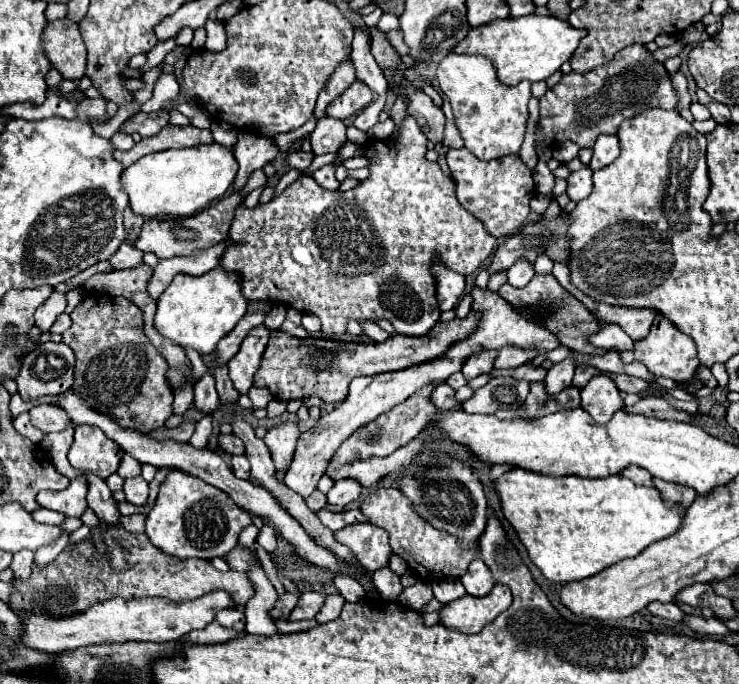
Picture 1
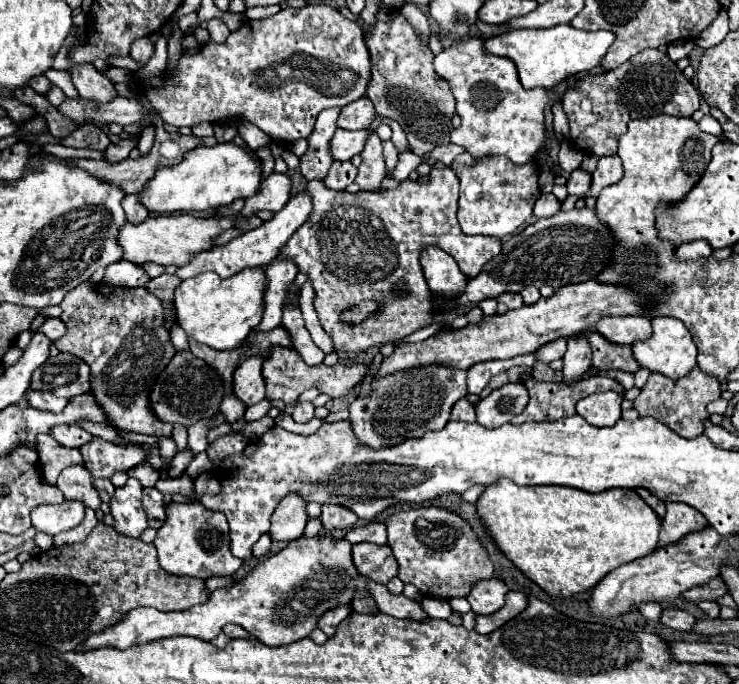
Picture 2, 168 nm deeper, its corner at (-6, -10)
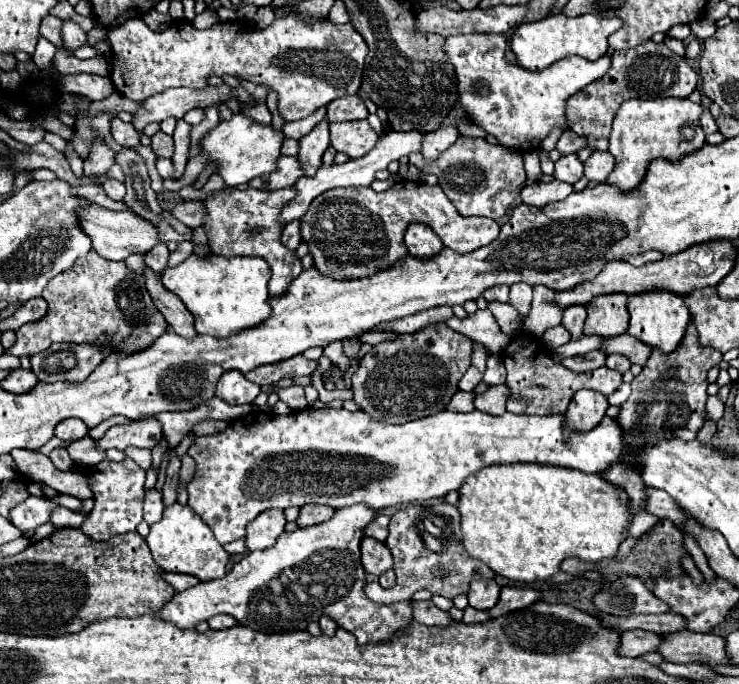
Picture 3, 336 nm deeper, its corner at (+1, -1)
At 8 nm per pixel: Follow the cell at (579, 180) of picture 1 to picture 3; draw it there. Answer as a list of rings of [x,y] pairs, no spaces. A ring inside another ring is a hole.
[[[566,155],[556,161],[554,179],[574,185],[582,177],[582,161],[576,155]]]

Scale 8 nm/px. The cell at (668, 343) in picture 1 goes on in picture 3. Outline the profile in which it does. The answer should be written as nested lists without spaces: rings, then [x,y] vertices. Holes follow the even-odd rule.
[[[648,291],[648,295],[634,295],[628,299],[630,311],[630,327],[628,333],[642,341],[652,349],[660,349],[662,353],[672,353],[684,339],[686,327],[690,323],[688,309],[680,295],[672,295],[670,291]]]

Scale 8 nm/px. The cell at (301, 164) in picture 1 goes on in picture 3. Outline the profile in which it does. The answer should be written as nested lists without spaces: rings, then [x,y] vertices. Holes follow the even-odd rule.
[[[324,117],[320,123],[316,123],[314,129],[308,135],[304,135],[298,143],[300,143],[300,151],[298,151],[300,167],[302,167],[304,175],[312,177],[318,171],[318,167],[322,165],[322,155],[330,145],[328,119]]]

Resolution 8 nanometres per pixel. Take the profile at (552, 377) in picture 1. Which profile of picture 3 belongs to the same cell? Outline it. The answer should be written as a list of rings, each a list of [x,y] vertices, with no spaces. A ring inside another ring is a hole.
[[[568,307],[568,311],[564,311],[562,325],[568,329],[572,341],[584,335],[584,321],[586,321],[586,307]]]

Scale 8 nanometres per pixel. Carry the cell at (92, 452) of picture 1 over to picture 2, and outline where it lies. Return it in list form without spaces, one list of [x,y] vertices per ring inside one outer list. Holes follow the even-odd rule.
[[[93,438],[81,448],[81,454],[93,478],[111,478],[115,472],[129,472],[145,462],[147,448],[137,444],[107,444],[105,440]]]

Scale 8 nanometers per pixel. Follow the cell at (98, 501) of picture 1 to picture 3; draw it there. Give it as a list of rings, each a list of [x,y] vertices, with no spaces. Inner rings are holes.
[[[54,449],[48,457],[52,459],[54,467],[60,469],[60,471],[70,471],[74,467],[74,463],[72,463],[72,459],[70,459],[70,455],[68,455],[66,449]]]

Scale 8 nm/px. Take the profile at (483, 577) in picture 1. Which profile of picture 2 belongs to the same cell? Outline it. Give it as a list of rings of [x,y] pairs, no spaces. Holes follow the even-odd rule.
[[[491,578],[491,580],[477,582],[467,600],[475,614],[489,616],[505,604],[505,594],[507,594],[507,586],[501,580]]]

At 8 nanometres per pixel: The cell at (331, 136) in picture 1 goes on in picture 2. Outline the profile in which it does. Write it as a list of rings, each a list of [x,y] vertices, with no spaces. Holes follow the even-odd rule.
[[[337,130],[333,140],[331,140],[331,156],[335,160],[351,160],[355,154],[361,154],[365,144],[367,144],[367,138],[369,138],[371,130]]]

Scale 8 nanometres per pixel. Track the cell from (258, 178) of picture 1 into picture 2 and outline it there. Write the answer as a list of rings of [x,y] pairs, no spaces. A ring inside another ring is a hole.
[[[263,146],[263,148],[259,148],[257,152],[255,152],[257,156],[259,156],[259,160],[261,160],[261,164],[263,164],[263,178],[269,174],[269,170],[273,170],[273,156],[271,156],[271,152],[269,152],[269,148],[267,146]]]

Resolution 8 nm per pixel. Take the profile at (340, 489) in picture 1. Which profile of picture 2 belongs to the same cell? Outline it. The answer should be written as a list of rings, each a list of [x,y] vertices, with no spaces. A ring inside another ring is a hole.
[[[335,504],[323,506],[319,518],[321,518],[321,524],[323,524],[325,530],[349,528],[349,526],[353,526],[353,524],[359,520],[351,510],[343,508],[343,506],[335,506]]]

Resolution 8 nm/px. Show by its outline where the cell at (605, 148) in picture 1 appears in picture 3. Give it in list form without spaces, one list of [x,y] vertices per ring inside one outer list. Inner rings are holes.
[[[594,151],[584,163],[584,177],[588,181],[604,183],[608,173],[614,169],[614,157],[608,151]]]

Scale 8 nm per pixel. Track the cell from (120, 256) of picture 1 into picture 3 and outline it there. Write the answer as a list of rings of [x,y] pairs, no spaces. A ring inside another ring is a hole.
[[[160,245],[160,247],[154,247],[154,249],[152,249],[148,255],[144,255],[144,263],[146,263],[146,265],[152,269],[152,271],[162,273],[162,271],[166,269],[168,255],[170,255],[168,247],[166,247],[166,245]]]

